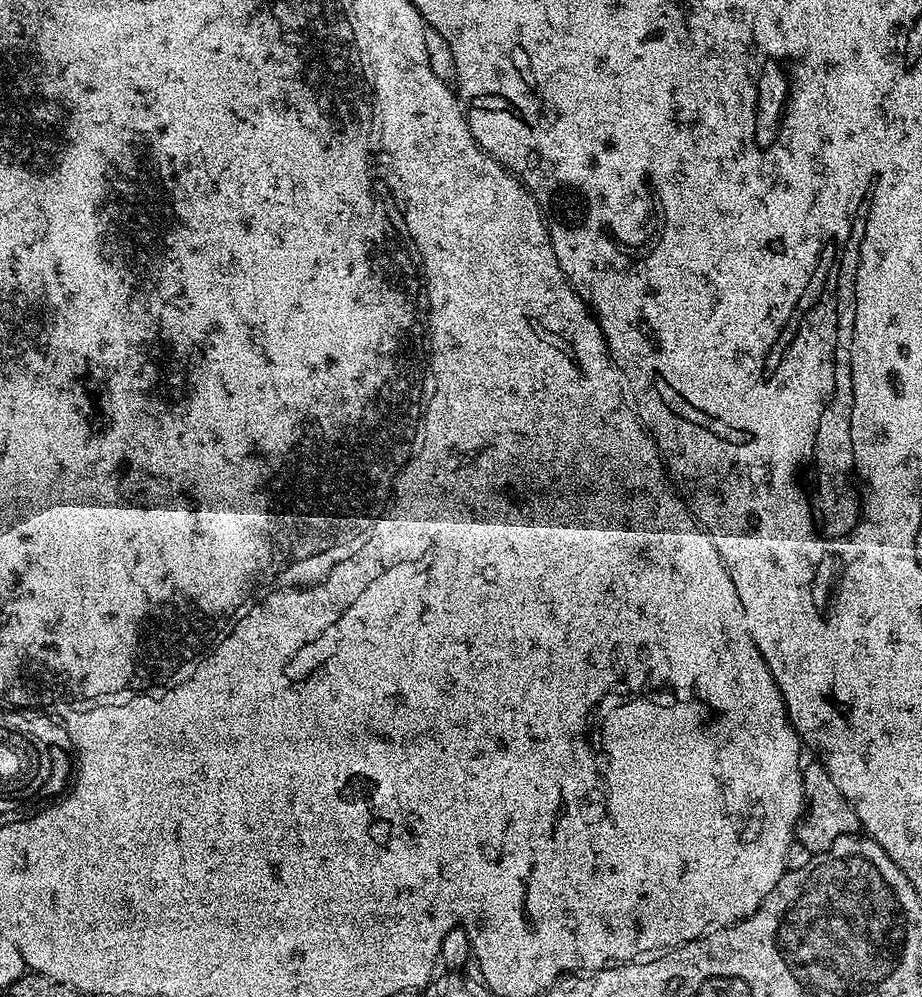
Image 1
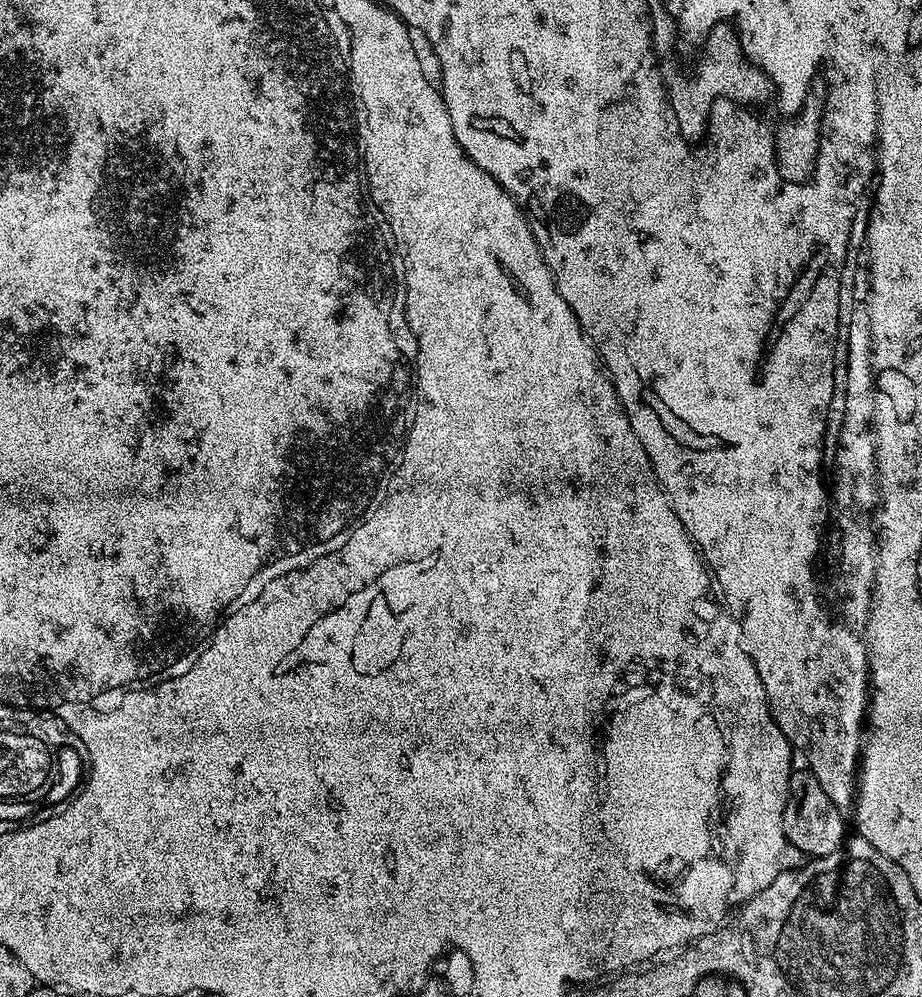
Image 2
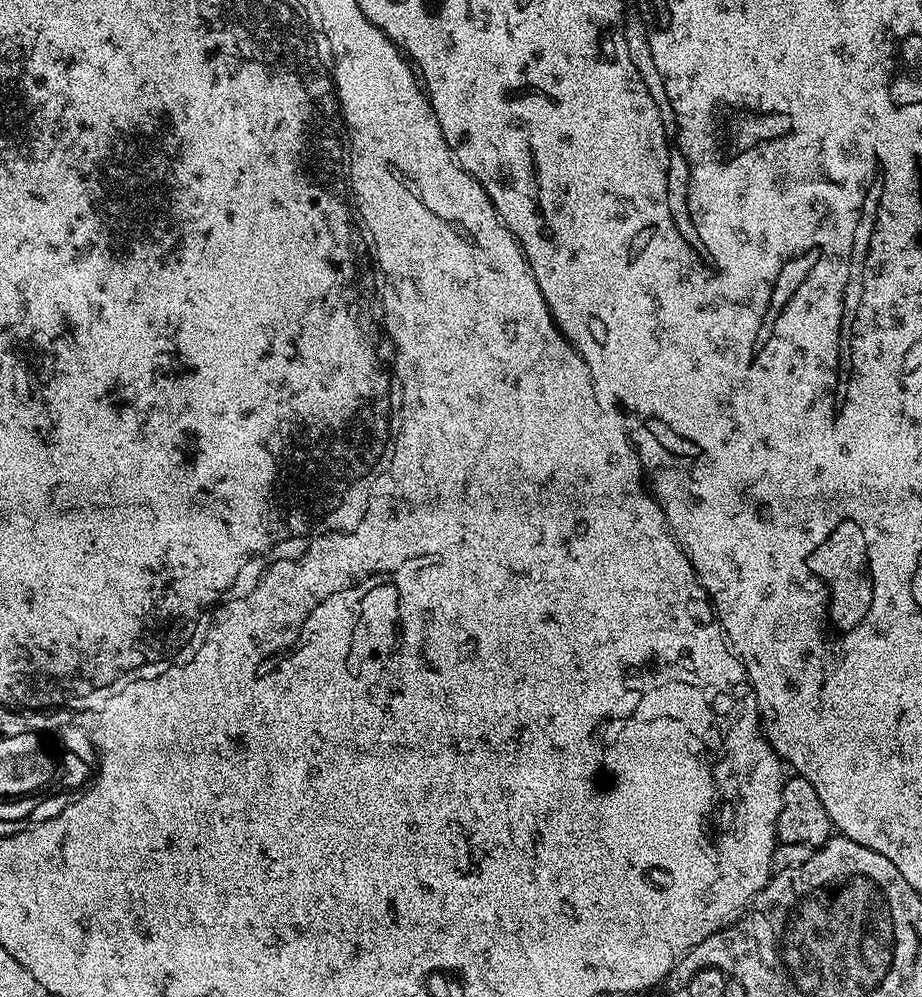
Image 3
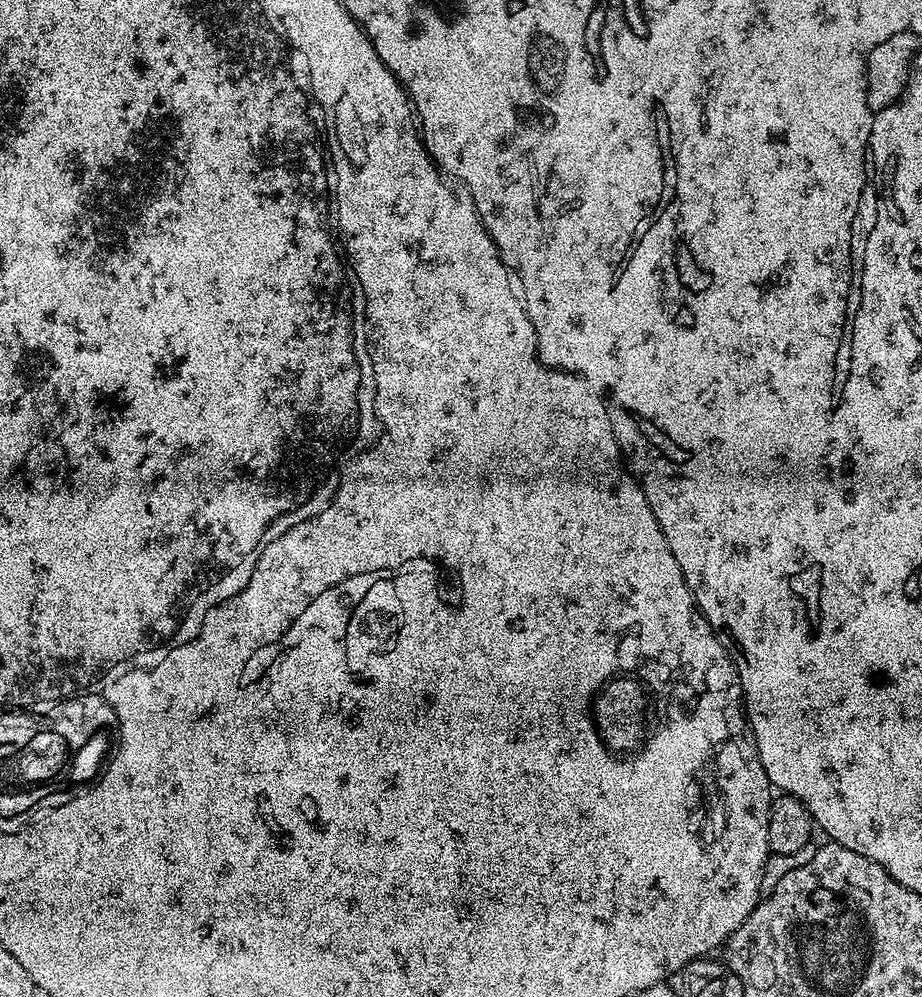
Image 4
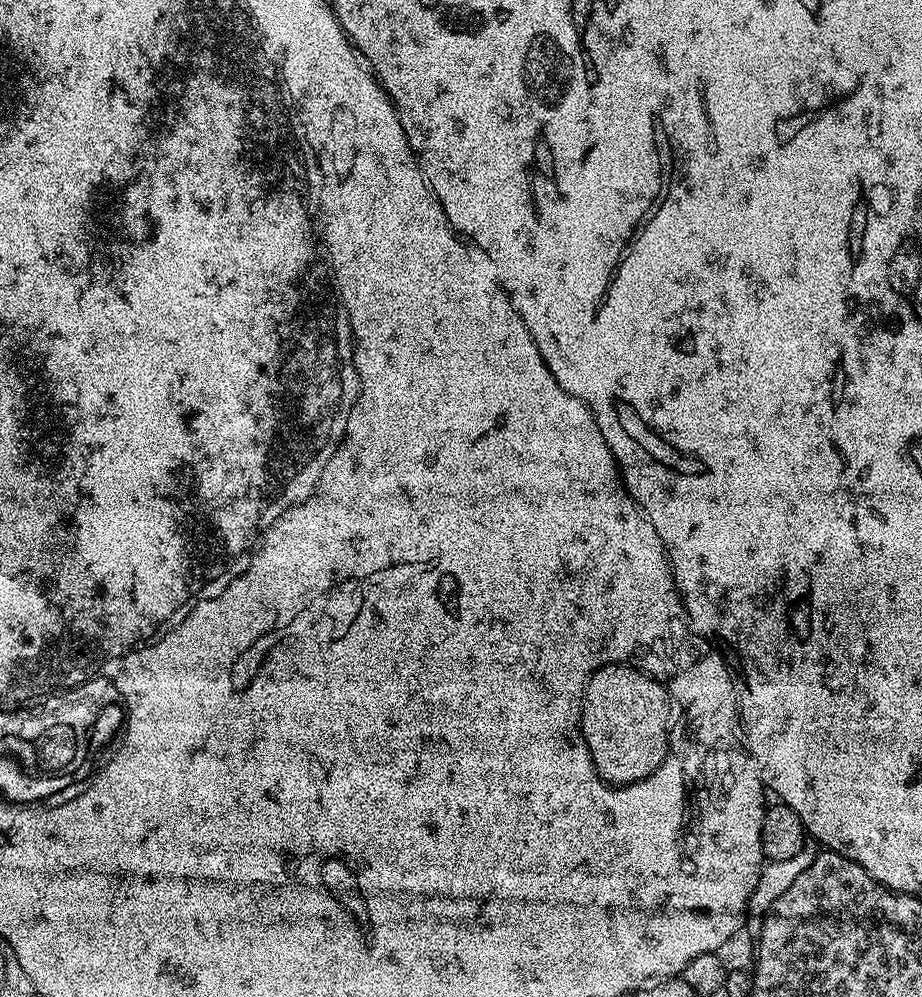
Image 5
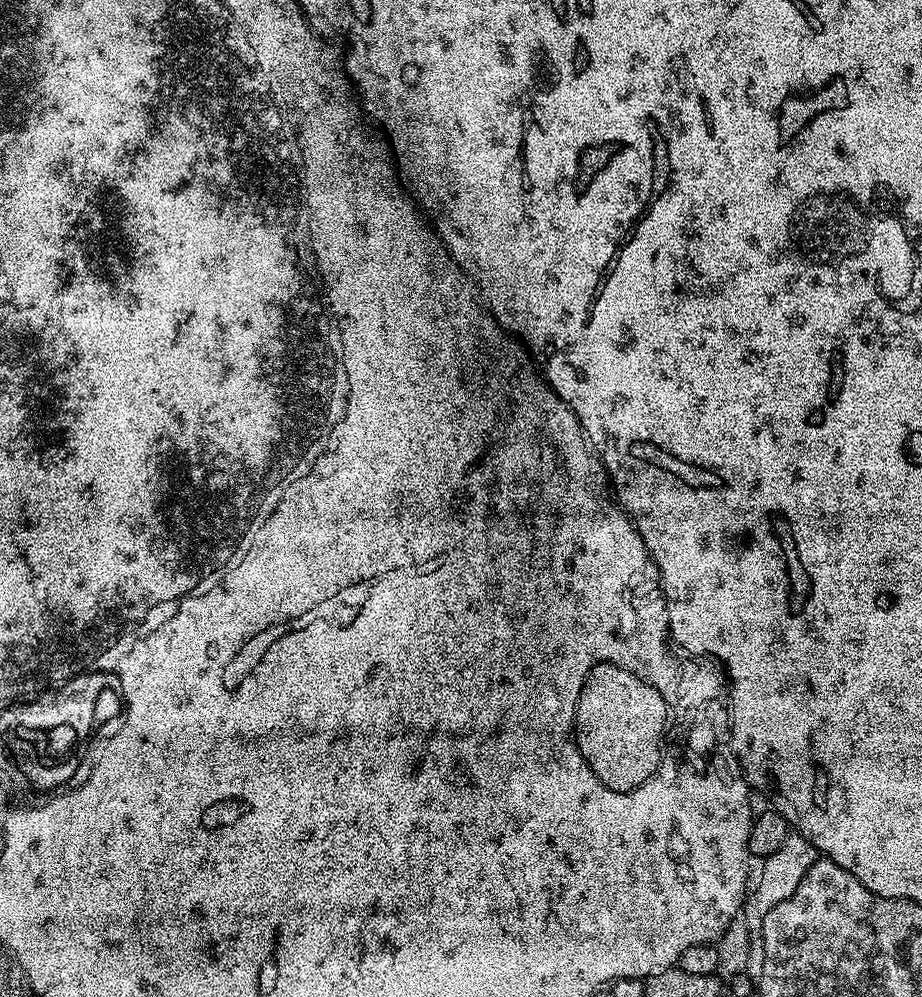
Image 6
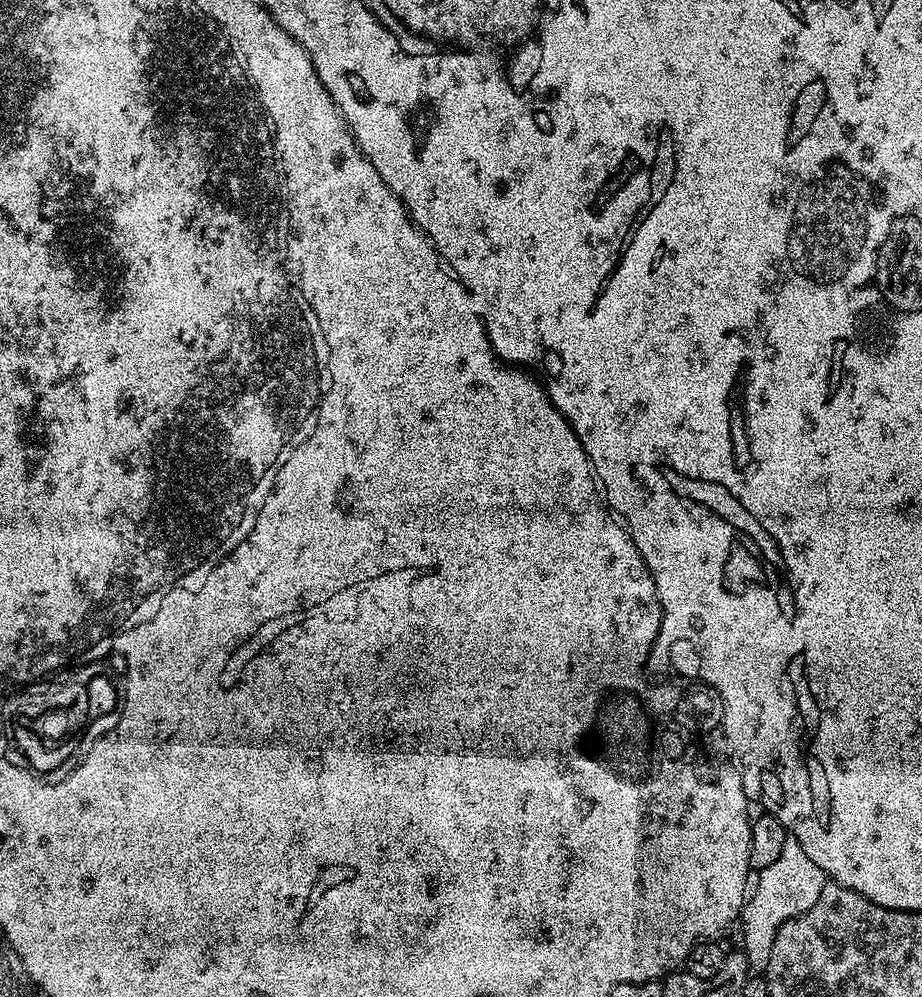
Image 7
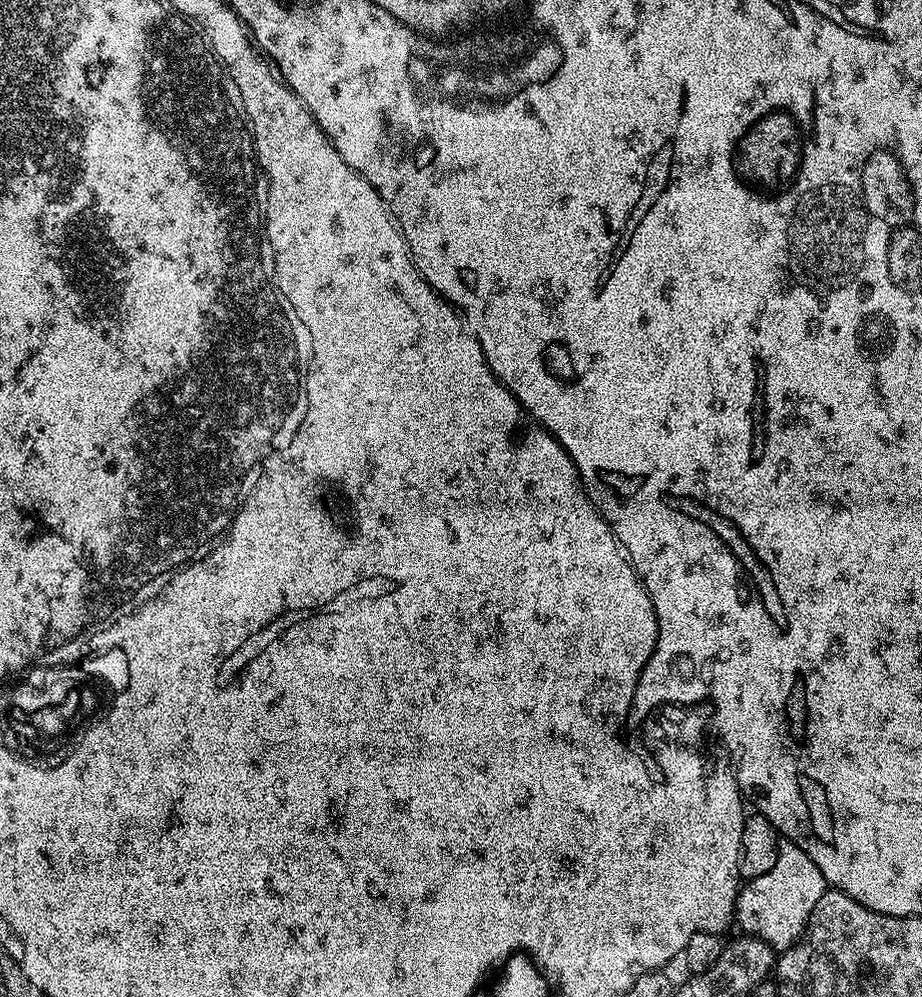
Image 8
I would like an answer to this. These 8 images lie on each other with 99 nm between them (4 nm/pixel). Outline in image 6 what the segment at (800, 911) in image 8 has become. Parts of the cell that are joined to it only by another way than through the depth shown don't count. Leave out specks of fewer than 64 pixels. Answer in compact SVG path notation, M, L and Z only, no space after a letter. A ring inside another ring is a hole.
M790 834L786 838L786 842L782 842L782 846L778 846L778 850L774 850L774 854L763 857L760 868L760 877L755 877L754 887L747 893L746 903L742 909L742 921L748 927L748 965L746 971L748 976L755 981L762 978L762 962L764 961L764 943L762 942L762 922L766 918L766 914L770 914L770 910L774 910L780 902L786 902L796 890L798 886L802 886L802 878L806 878L806 874L814 862L818 859L816 847L810 842L806 842L806 838Z

